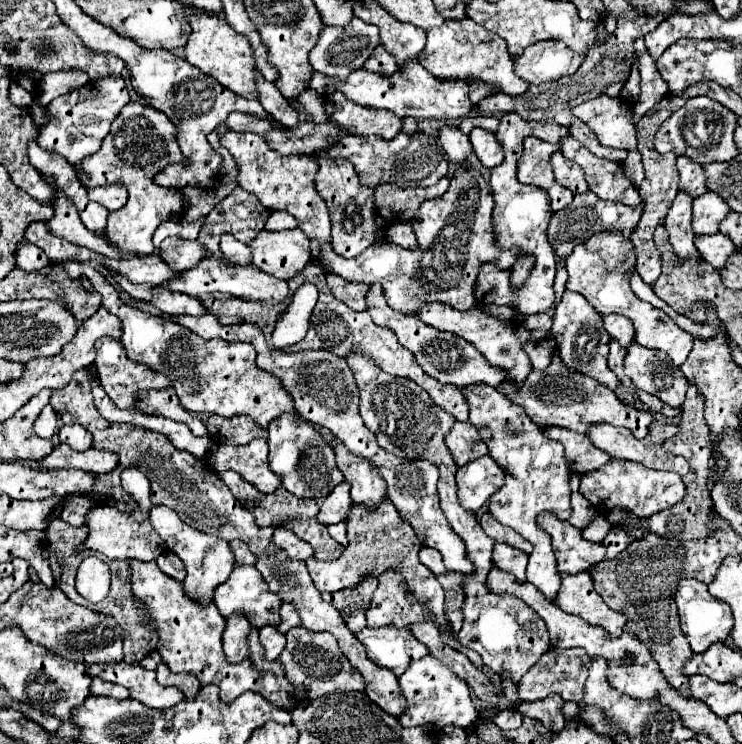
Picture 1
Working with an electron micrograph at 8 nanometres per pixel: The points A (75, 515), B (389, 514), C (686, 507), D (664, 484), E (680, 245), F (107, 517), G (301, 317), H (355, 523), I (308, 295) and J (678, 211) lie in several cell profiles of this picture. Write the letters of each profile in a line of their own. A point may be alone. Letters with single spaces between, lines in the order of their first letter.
A
B H
C
D
E J
F
G I

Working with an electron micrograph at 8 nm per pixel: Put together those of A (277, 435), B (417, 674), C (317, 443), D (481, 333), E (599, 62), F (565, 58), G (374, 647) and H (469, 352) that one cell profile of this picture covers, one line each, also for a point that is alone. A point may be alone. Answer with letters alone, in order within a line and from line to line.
A C
B
D
E
F
G
H

